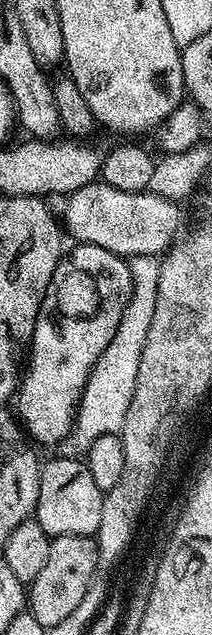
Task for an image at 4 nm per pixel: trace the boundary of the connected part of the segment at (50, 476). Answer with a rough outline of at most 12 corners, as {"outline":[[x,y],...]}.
{"outline":[[81,459],[41,465],[34,516],[50,537],[94,536],[104,493]]}

